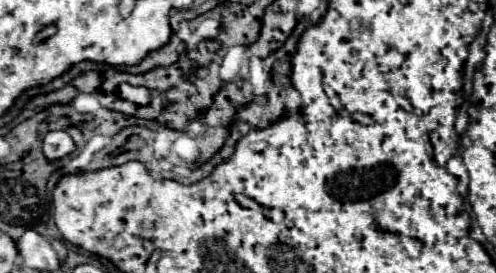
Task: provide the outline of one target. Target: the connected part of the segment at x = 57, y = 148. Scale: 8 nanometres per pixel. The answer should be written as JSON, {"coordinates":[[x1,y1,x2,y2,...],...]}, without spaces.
{"coordinates":[[50,131,42,143,42,151,48,161,62,159,62,157,70,155,74,149,76,149,76,143,66,131]]}

